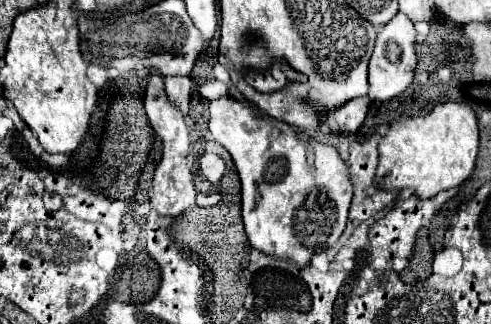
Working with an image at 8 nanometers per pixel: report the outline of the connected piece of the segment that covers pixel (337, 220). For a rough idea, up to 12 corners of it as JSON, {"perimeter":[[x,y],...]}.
{"perimeter":[[232,96],[208,128],[232,154],[252,248],[308,266],[346,228],[334,146]]}

